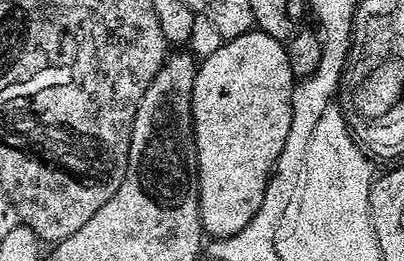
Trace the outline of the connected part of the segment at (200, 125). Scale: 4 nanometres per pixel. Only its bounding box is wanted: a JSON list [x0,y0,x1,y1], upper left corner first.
[192,29,294,240]

